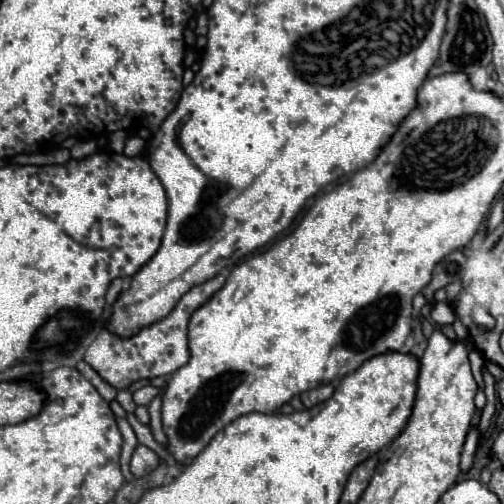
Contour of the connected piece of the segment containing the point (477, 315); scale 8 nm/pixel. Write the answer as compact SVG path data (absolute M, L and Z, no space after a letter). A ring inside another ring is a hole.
M475 307L473 319L475 319L475 323L479 323L479 325L483 325L483 327L489 327L489 329L495 325L495 319L487 313L485 307Z

